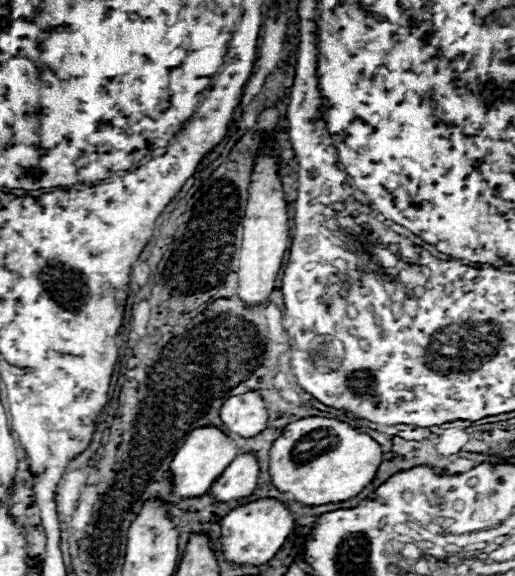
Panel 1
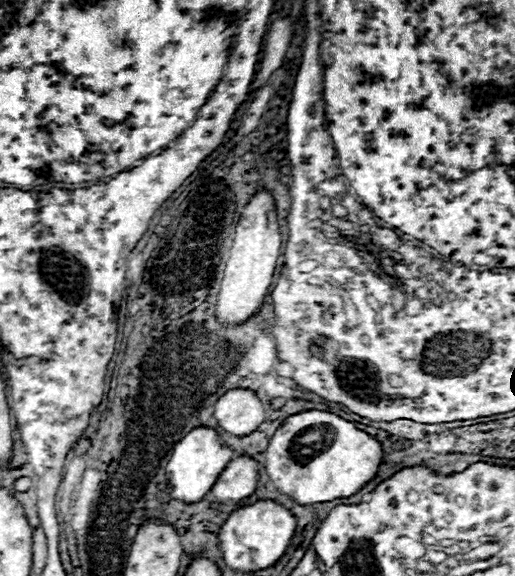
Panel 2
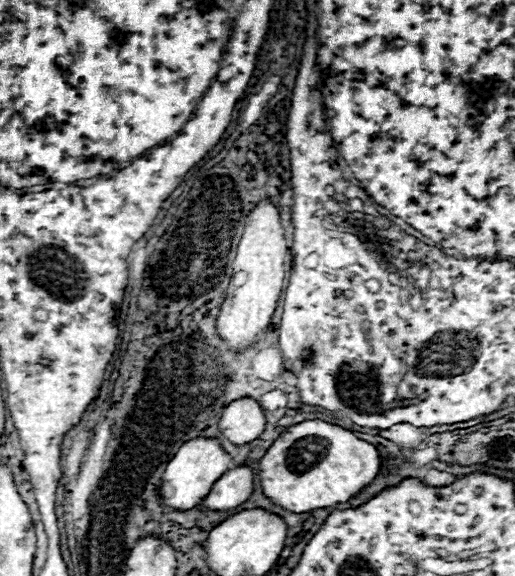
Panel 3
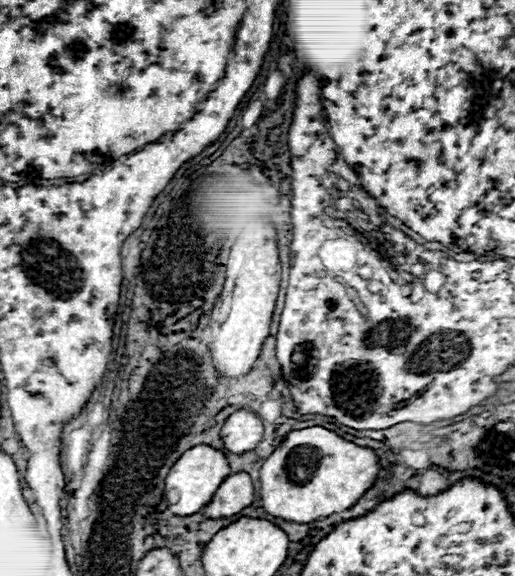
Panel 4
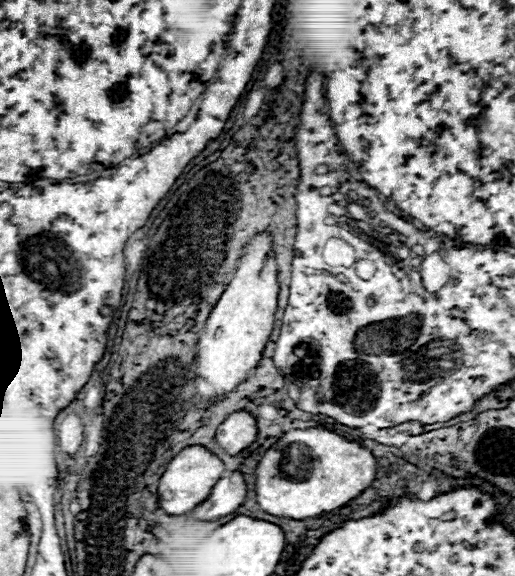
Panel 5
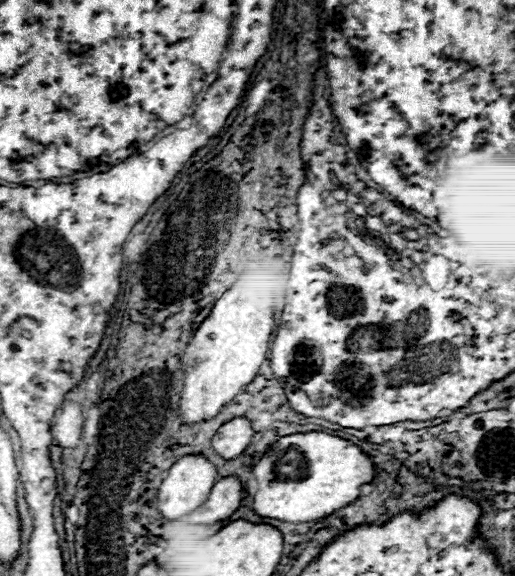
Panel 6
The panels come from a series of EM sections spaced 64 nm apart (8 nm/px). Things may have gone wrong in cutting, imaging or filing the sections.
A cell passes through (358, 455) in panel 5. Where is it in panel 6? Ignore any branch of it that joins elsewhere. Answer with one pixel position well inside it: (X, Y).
(304, 478)

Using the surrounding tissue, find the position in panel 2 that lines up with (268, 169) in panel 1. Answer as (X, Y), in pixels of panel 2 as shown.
(265, 174)

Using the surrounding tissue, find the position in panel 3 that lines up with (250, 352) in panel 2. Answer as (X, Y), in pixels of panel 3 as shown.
(260, 358)

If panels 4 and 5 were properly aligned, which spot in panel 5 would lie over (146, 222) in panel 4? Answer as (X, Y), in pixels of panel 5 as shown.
(153, 224)

